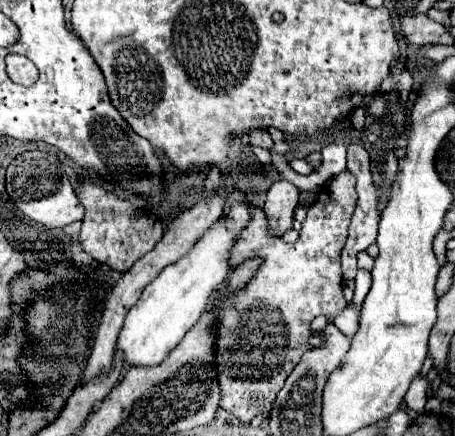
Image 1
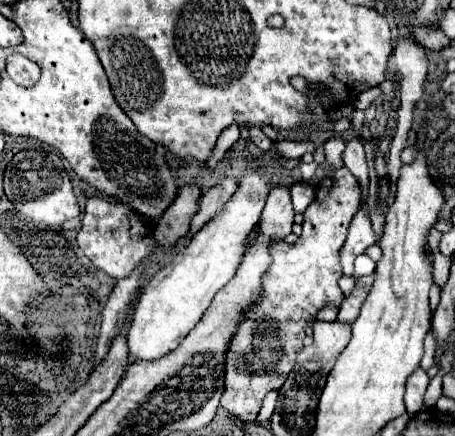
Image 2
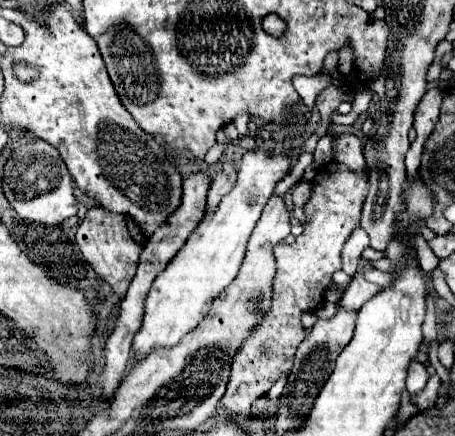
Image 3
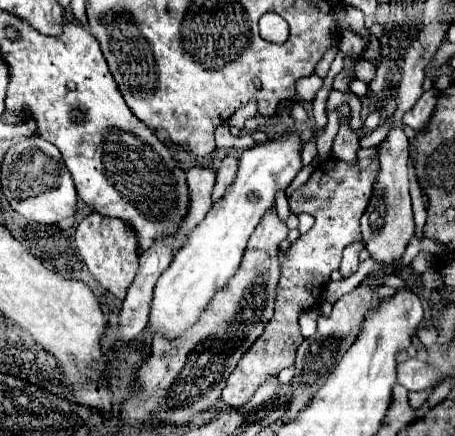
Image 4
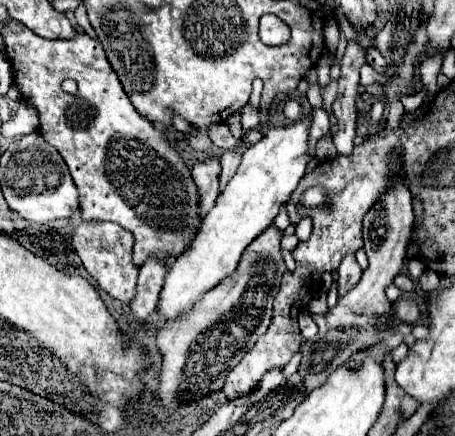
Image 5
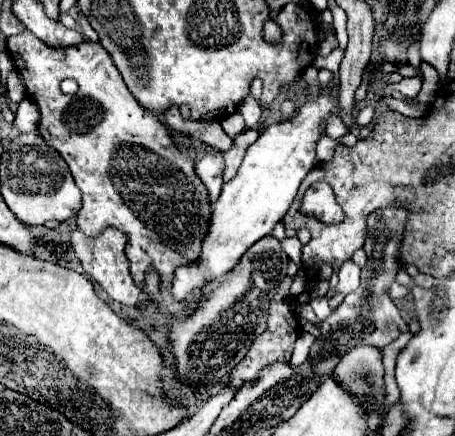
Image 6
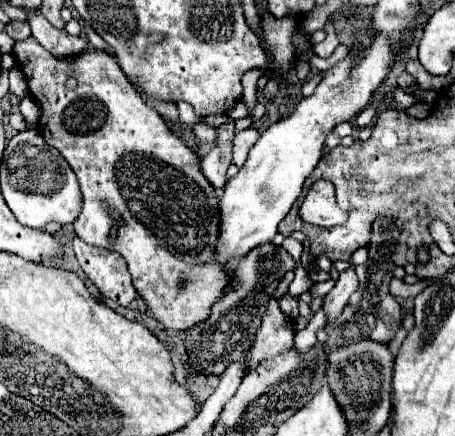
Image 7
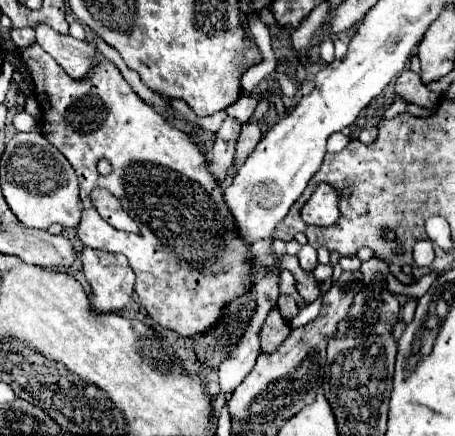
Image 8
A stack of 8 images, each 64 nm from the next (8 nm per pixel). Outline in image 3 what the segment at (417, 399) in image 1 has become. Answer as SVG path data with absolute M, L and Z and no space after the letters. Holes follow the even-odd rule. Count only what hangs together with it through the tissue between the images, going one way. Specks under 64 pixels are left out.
M412 362L410 370L408 370L408 378L406 378L406 390L410 396L416 396L418 392L424 390L428 382L428 372L424 368L420 368L420 362Z

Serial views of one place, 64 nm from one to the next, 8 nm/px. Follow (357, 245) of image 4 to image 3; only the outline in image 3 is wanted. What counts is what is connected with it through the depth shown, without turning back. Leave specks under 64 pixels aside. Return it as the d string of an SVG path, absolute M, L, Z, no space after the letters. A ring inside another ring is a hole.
M362 226L356 228L356 232L352 232L352 236L348 238L348 242L344 244L344 250L342 250L342 264L344 264L344 272L346 274L354 274L356 272L356 264L358 264L358 258L360 254L364 252L364 248L370 246L370 236L364 232Z

